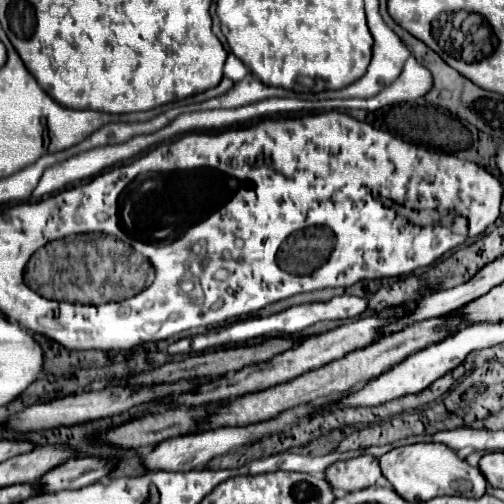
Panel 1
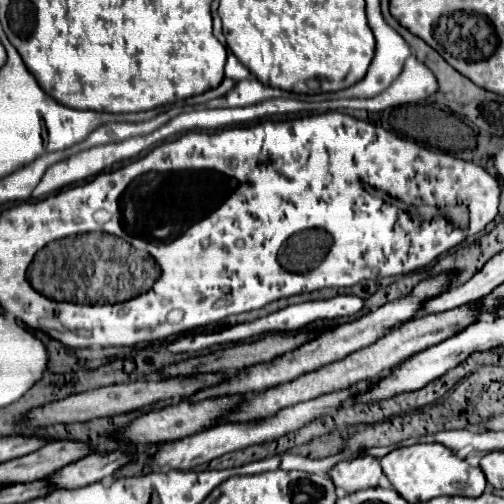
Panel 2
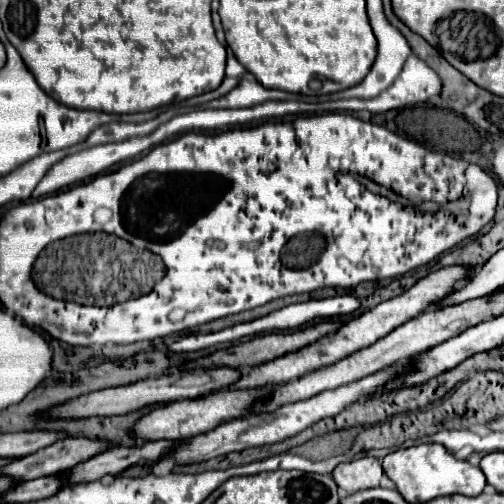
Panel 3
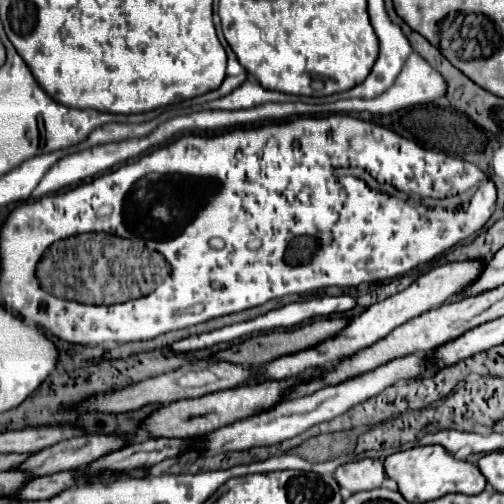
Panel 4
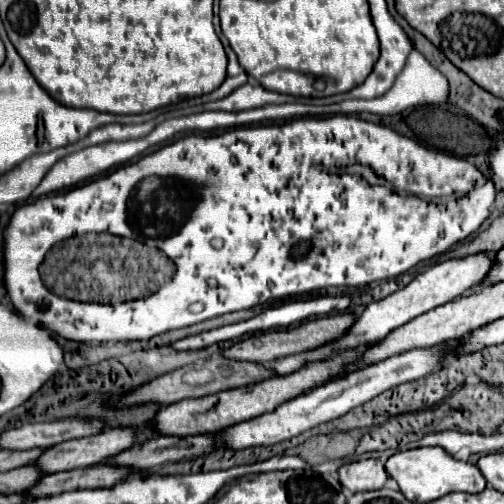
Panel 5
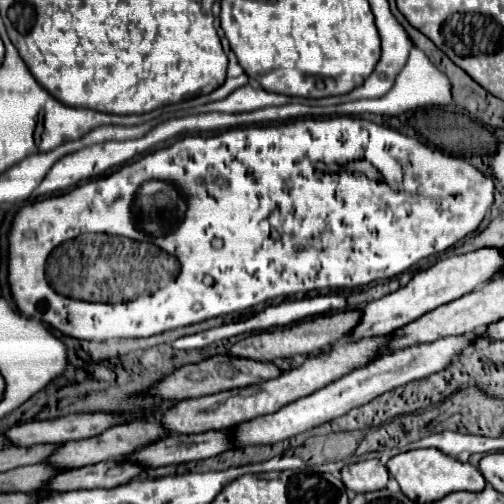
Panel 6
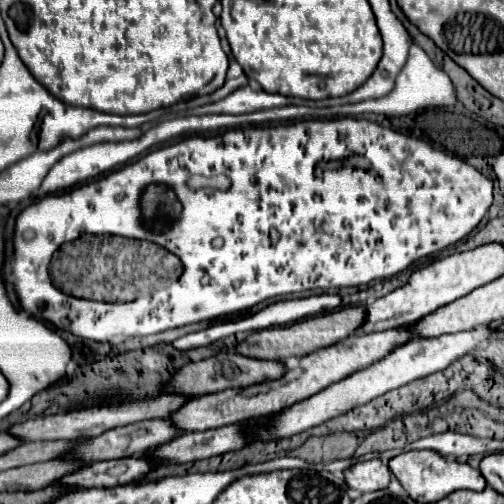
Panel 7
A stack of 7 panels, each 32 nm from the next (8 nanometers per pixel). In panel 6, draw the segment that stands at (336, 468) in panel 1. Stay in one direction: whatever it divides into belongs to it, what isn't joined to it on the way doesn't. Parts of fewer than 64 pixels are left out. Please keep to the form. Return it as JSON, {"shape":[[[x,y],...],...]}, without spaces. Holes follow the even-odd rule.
{"shape":[[[362,460],[342,468],[342,480],[346,484],[346,491],[350,498],[354,498],[361,492],[386,488],[388,478],[390,472],[380,460]]]}

